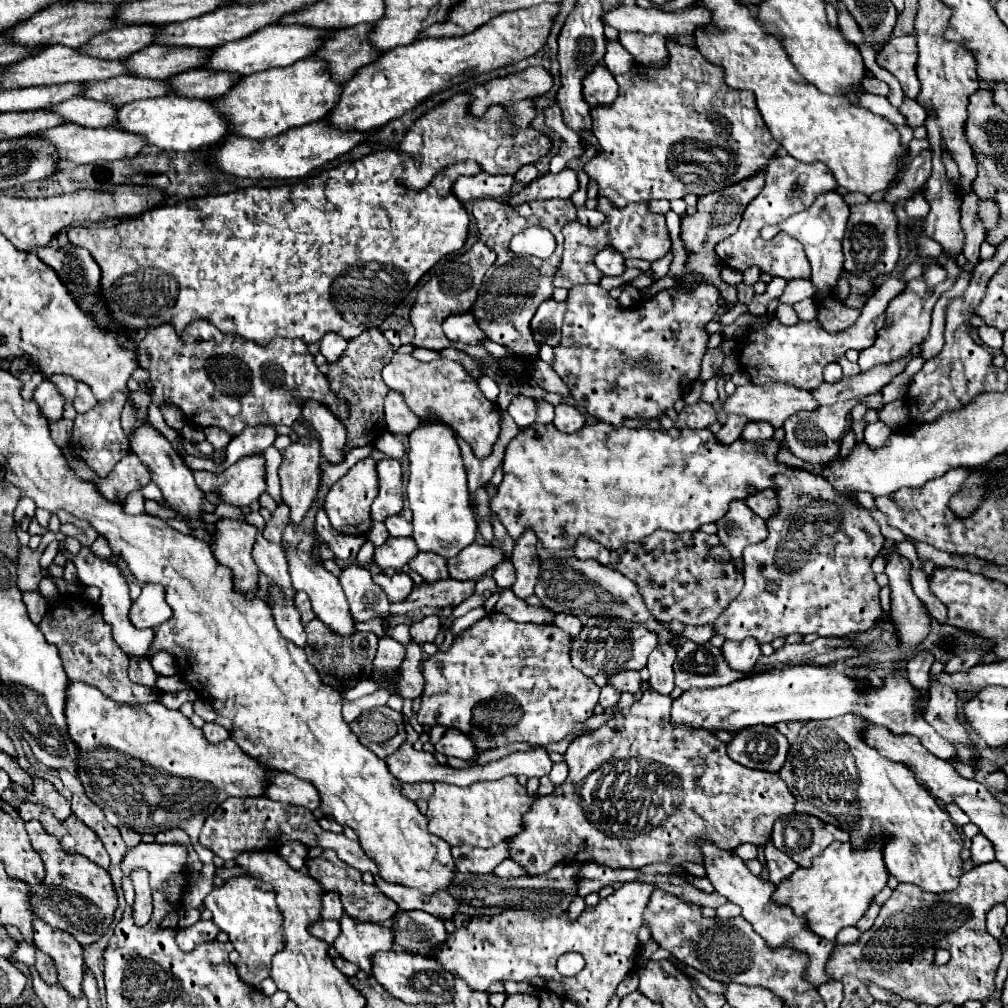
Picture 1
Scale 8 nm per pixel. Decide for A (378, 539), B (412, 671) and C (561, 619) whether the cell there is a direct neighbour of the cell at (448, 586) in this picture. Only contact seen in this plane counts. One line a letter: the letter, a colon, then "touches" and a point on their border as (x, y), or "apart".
A: apart
B: apart
C: apart

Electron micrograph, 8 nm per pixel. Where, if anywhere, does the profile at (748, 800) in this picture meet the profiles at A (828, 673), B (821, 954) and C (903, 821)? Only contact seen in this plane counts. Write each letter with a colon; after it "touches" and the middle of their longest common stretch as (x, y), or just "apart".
A: touches (685, 727)
B: touches (710, 842)
C: touches (789, 790)

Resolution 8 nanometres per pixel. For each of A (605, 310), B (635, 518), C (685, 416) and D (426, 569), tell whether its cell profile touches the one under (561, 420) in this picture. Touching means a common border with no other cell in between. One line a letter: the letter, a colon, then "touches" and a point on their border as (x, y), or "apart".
A: touches (582, 410)
B: touches (564, 431)
C: apart
D: apart

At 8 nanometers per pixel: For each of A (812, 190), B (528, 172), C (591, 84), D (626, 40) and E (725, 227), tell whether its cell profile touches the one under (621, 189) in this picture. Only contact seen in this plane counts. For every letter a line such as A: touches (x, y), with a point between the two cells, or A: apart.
A: touches (770, 159)
B: apart
C: touches (614, 99)
D: touches (653, 66)
E: touches (732, 183)

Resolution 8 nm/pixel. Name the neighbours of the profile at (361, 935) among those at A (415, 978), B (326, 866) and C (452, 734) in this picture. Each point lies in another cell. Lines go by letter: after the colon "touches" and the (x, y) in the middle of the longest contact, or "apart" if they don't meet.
A: touches (373, 955)
B: touches (365, 921)
C: apart

